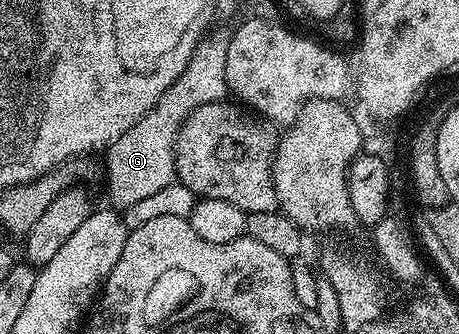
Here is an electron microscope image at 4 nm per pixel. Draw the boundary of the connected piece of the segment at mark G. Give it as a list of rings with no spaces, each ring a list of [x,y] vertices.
[[[217,33],[214,37],[206,36],[201,44],[193,50],[193,57],[187,63],[183,75],[167,87],[167,91],[115,143],[111,143],[105,157],[105,169],[109,172],[109,201],[108,204],[118,211],[135,207],[142,199],[156,195],[162,187],[177,181],[175,155],[177,154],[177,136],[183,123],[195,111],[195,107],[203,107],[207,103],[226,100],[229,88],[225,82],[227,75],[227,47],[229,37]]]

